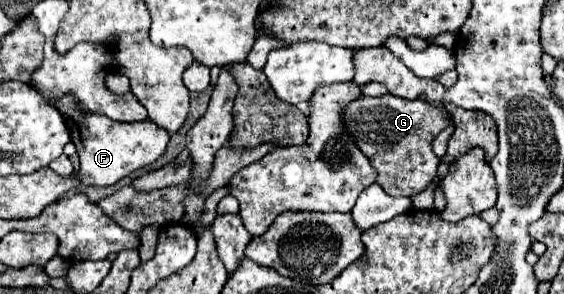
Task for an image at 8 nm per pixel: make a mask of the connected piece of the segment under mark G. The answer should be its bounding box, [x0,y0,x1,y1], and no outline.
[344,94,448,196]

